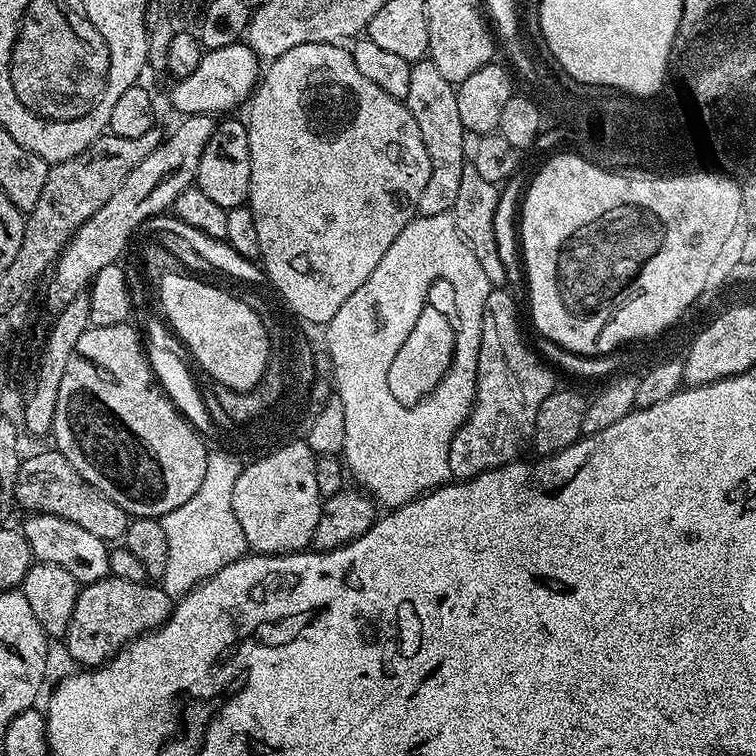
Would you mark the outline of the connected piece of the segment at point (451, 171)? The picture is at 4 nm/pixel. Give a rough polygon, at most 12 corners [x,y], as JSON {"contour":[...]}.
{"contour":[[431,58],[412,64],[406,103],[430,182],[419,215],[451,212],[466,163],[456,88]]}

